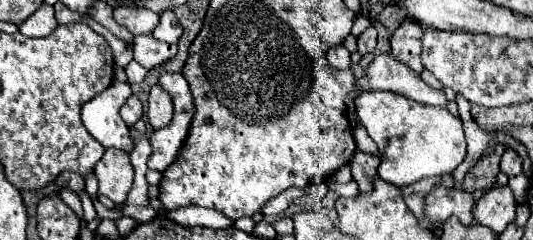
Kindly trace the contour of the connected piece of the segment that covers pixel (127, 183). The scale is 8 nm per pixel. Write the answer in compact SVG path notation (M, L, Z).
M105 149L103 157L95 165L99 179L99 193L109 197L113 203L123 203L133 185L133 167L129 155L121 149Z

